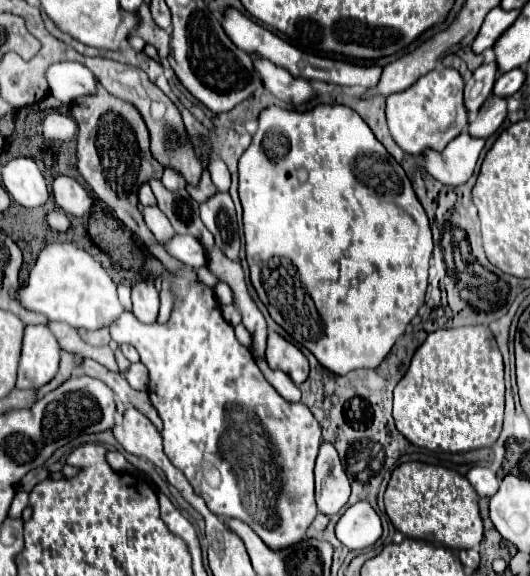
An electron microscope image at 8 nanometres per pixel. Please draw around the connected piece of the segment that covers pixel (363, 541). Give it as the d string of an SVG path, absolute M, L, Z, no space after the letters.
M357 502L339 518L335 534L349 550L363 550L379 540L381 520L369 502Z

